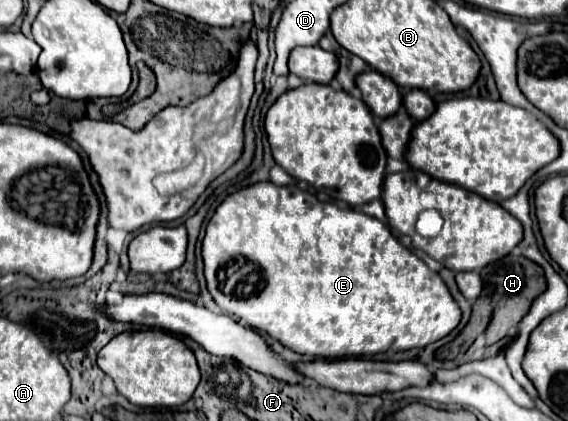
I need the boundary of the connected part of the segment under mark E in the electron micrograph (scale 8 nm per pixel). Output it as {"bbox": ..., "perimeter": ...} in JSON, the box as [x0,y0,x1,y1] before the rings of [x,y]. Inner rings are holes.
{"bbox":[202,182,462,358],"perimeter":[[[258,182],[254,186],[242,188],[234,194],[230,194],[214,212],[206,226],[206,234],[202,240],[202,260],[204,260],[204,278],[208,284],[208,292],[212,294],[214,302],[238,318],[238,322],[256,328],[260,332],[266,332],[286,348],[298,352],[298,354],[308,354],[316,358],[344,358],[344,356],[364,356],[364,354],[378,354],[386,350],[410,350],[410,348],[422,348],[430,342],[436,342],[450,334],[462,314],[454,298],[450,296],[446,284],[442,278],[432,272],[414,252],[404,248],[398,238],[390,232],[390,228],[362,212],[356,210],[340,210],[336,204],[330,202],[320,202],[316,196],[298,190],[296,186],[274,186],[272,182]]]}

